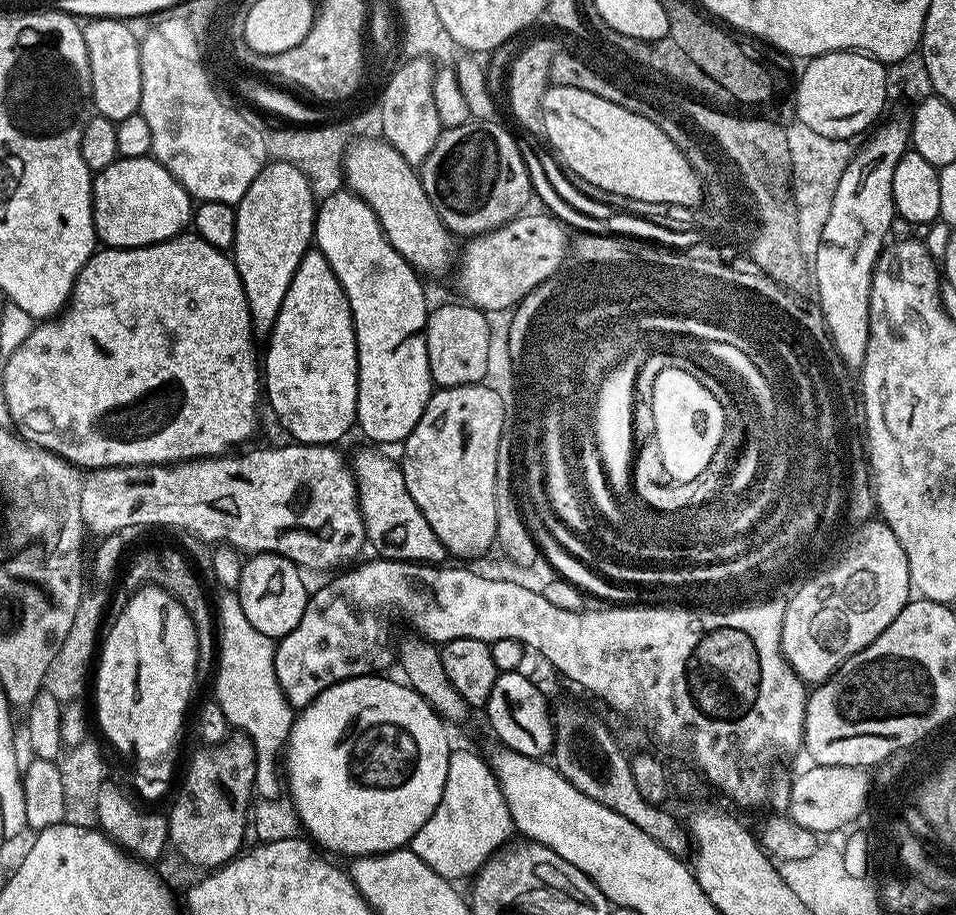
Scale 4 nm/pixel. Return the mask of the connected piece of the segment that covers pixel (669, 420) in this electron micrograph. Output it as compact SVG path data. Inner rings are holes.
M667 366L655 373L650 415L654 420L651 435L656 438L655 451L660 455L663 475L677 484L687 484L712 464L724 428L722 400L702 386L696 377L677 366Z

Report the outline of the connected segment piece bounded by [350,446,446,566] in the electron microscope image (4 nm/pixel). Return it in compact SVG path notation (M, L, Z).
M367 446L356 457L350 460L350 475L355 481L356 502L360 509L360 518L364 523L364 534L370 548L373 548L377 557L386 560L398 560L401 562L427 562L429 565L436 566L441 563L440 559L445 559L446 553L440 539L434 530L426 522L422 510L418 510L418 502L410 498L410 490L406 490L406 478L404 477L403 467L396 464L388 456L383 456L383 451L375 447Z

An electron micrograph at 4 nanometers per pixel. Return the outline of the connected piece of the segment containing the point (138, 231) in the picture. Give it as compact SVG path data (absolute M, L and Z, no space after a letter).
M151 155L139 156L138 158L118 158L110 166L106 166L101 172L95 173L92 182L92 222L96 227L97 241L106 248L141 248L147 244L161 244L164 240L170 240L173 236L181 235L185 231L184 223L189 223L194 212L194 200L189 196L179 182L160 165Z

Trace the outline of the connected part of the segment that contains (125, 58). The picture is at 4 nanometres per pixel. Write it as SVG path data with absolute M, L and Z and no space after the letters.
M92 18L83 25L88 69L90 70L88 83L92 85L90 104L99 115L113 122L119 122L137 115L140 110L140 98L142 96L142 72L140 70L138 36L137 33L132 33L126 25L128 24L119 18Z

